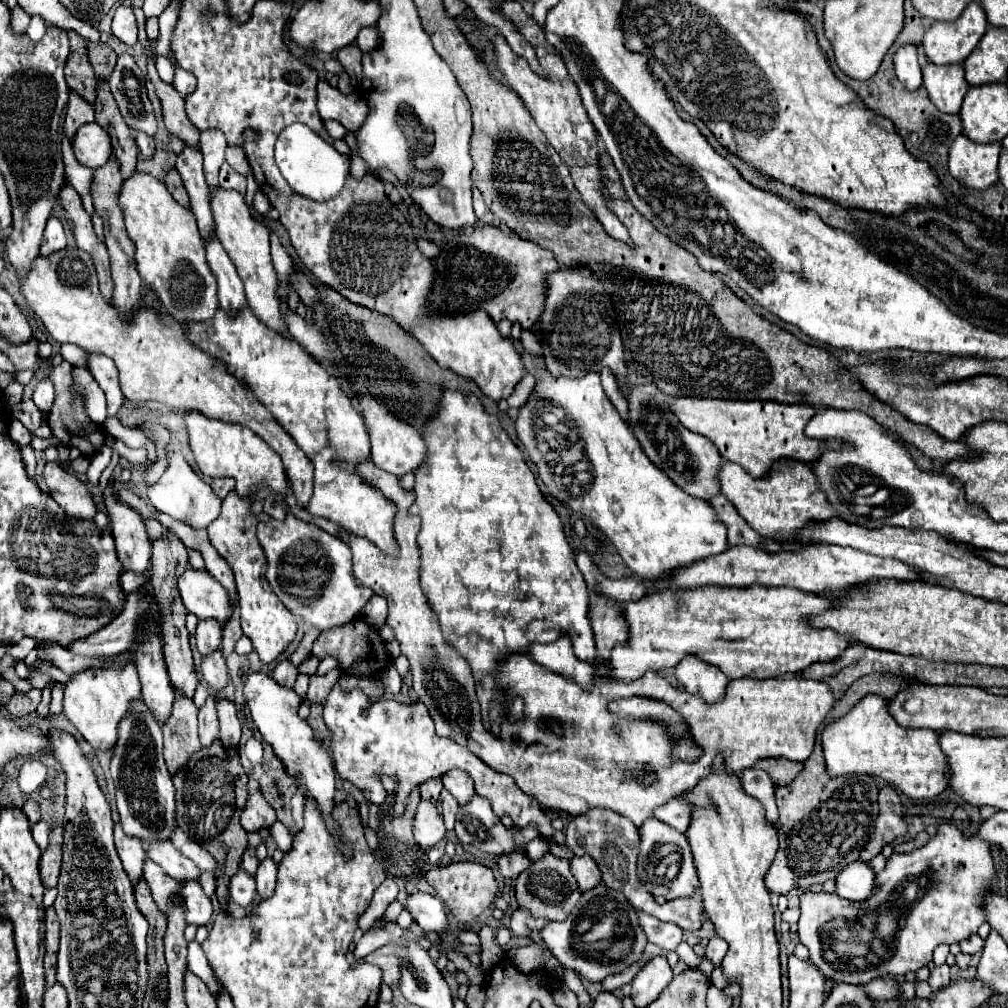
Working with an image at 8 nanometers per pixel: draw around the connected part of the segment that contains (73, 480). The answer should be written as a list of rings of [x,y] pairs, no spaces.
[[[45,463],[43,479],[49,487],[51,497],[65,509],[67,515],[77,519],[93,519],[97,507],[87,491],[87,485],[81,483],[73,473],[57,467],[57,463]]]

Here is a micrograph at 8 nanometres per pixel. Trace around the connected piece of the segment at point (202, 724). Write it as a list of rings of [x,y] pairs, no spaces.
[[[211,697],[199,709],[199,739],[201,739],[203,747],[209,747],[215,739],[219,739],[217,709],[215,709],[215,701]]]

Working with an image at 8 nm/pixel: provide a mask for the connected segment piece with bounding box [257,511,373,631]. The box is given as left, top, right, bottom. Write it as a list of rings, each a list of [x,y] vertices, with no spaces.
[[[287,511],[285,521],[259,521],[257,539],[269,561],[269,585],[297,619],[321,631],[333,629],[353,621],[357,611],[371,599],[373,591],[365,585],[361,587],[353,577],[351,549],[339,537],[297,519],[291,511]]]

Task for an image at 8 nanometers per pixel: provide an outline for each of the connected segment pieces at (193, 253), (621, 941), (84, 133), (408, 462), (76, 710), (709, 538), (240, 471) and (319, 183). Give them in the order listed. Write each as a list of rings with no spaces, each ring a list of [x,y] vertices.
[[[139,171],[123,181],[119,205],[125,211],[127,233],[137,247],[135,263],[143,287],[153,289],[165,311],[179,323],[213,319],[219,309],[217,279],[205,259],[205,243],[197,231],[193,213],[175,203],[159,179]]]
[[[603,883],[585,891],[565,921],[549,921],[541,929],[541,939],[563,967],[577,971],[587,981],[603,981],[607,975],[625,971],[639,959],[639,953],[647,945],[637,911],[621,891],[613,891]]]
[[[87,123],[81,127],[73,141],[73,153],[81,165],[97,169],[109,161],[113,155],[113,145],[109,139],[109,131],[99,123]]]
[[[361,391],[355,395],[355,403],[361,407],[361,415],[367,423],[367,429],[369,429],[369,437],[371,437],[371,459],[377,467],[381,467],[383,471],[387,473],[393,473],[397,477],[403,477],[407,473],[413,473],[417,471],[417,467],[425,461],[425,441],[421,437],[421,433],[403,423],[401,419],[389,415],[385,411],[385,407],[381,407],[381,403],[377,403],[369,393]]]
[[[131,663],[125,665],[123,671],[113,665],[107,671],[85,671],[73,675],[73,679],[65,685],[63,713],[93,749],[107,751],[115,747],[119,723],[121,719],[125,719],[125,715],[129,715],[129,705],[137,699],[141,699],[141,683],[137,677],[137,669]]]
[[[535,357],[535,361],[539,363],[537,373],[541,381],[529,401],[519,409],[517,433],[525,451],[537,465],[541,481],[549,487],[553,497],[571,511],[581,513],[595,529],[599,529],[599,533],[615,545],[625,565],[641,579],[653,583],[653,591],[671,589],[665,583],[677,569],[729,549],[727,527],[717,519],[711,503],[687,495],[675,487],[661,469],[649,463],[649,457],[641,451],[635,435],[607,399],[597,373],[587,373],[583,379],[555,379],[545,369],[541,357]]]
[[[197,411],[185,415],[187,431],[191,437],[191,451],[195,455],[197,467],[203,475],[209,477],[231,477],[235,479],[235,491],[239,495],[255,495],[255,487],[263,485],[263,489],[273,489],[275,493],[285,495],[287,489],[287,475],[283,471],[281,457],[253,431],[247,427],[225,423],[217,419],[209,419]]]
[[[301,123],[289,125],[279,133],[279,139],[275,143],[275,161],[283,177],[291,183],[291,187],[299,195],[311,197],[315,201],[325,201],[339,193],[339,189],[347,179],[347,171],[351,163],[333,145],[323,141],[315,131],[311,131],[307,125],[301,125]]]

